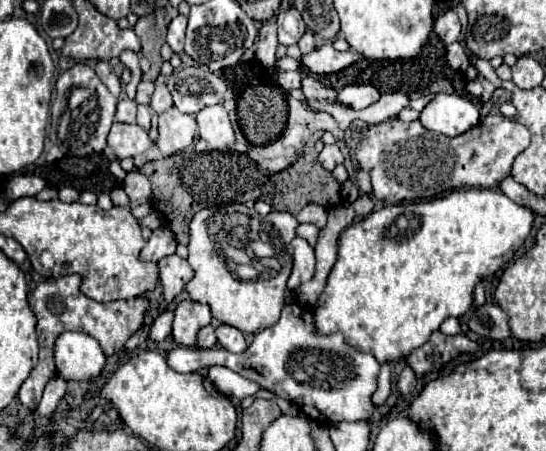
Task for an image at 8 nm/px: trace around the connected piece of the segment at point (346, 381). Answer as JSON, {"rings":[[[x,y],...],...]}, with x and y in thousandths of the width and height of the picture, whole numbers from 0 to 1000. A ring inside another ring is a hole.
{"rings":[[[529,670],[515,687],[507,718],[467,741],[456,772],[441,785],[427,785],[412,772],[339,772],[324,767],[310,780],[306,807],[321,825],[361,825],[368,816],[412,812],[452,843],[471,847],[507,882],[544,896],[570,931],[610,945],[617,936],[676,931],[687,909],[683,869],[690,869],[694,803],[683,785],[654,780],[643,763],[632,763],[625,736],[588,745],[577,727],[573,683],[551,683],[544,670]]]}

